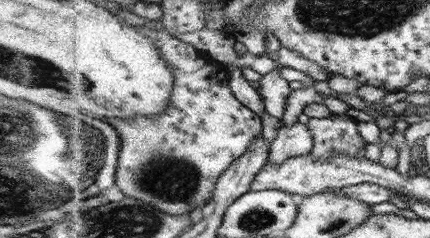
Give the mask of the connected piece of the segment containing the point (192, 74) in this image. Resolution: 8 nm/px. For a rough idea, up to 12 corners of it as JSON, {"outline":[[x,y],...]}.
{"outline":[[143,27],[176,79],[157,117],[110,119],[115,180],[173,215],[212,202],[265,131],[231,71]]}

